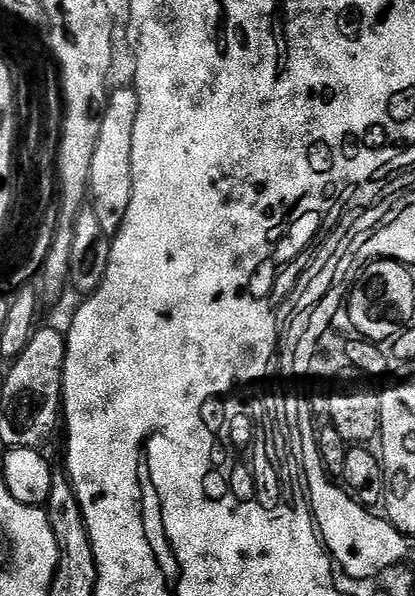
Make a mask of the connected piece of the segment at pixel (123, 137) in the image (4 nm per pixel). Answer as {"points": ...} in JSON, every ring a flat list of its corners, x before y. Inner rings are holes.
{"points":[[113,89,108,96,108,103,104,105,104,115,102,116,102,128,98,131,98,144,94,148,94,161,90,164,90,209,94,212,94,216,98,216,98,221,102,232,106,232,110,236,116,235,122,228,122,220,126,220,126,208,130,208,130,196,134,192,134,168,132,167,132,149,134,148,134,124,138,120,138,96,135,89,128,90]]}

